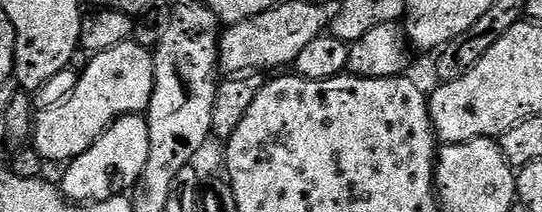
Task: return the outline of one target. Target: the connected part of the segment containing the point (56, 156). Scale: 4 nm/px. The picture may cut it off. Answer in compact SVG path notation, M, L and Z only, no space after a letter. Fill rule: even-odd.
M129 39L118 43L118 47L110 47L110 51L95 54L91 60L92 62L84 70L79 70L74 91L62 104L41 109L35 114L30 145L38 151L38 155L43 157L45 162L72 162L76 157L90 150L95 141L120 117L147 114L148 104L154 91L154 53L149 46L139 45L135 39Z

